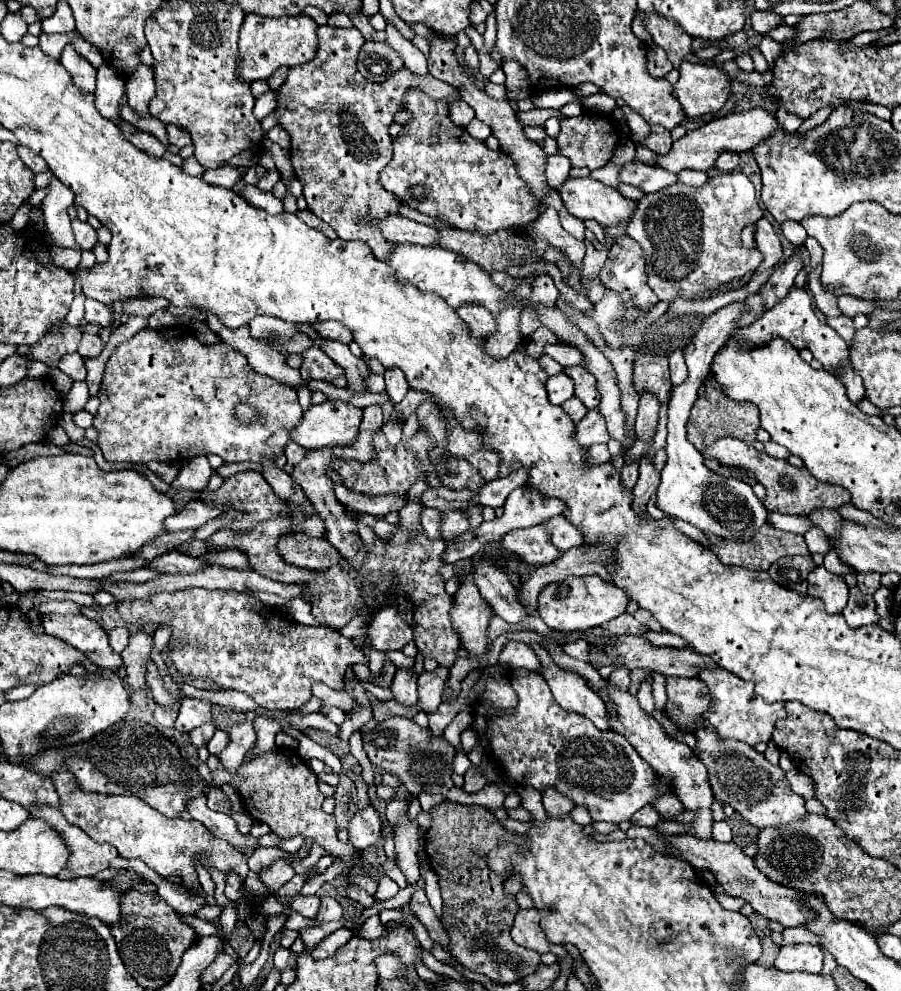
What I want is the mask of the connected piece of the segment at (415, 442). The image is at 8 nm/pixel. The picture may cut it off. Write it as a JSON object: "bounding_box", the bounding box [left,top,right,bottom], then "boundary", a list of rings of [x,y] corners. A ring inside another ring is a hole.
{"bounding_box":[333,428,441,496],"boundary":[[[421,428],[411,440],[399,442],[395,448],[391,448],[385,440],[383,432],[377,432],[373,438],[375,456],[369,462],[357,462],[357,460],[337,460],[333,464],[333,470],[341,476],[343,486],[351,492],[359,492],[365,496],[381,496],[381,494],[407,494],[407,490],[417,482],[425,480],[431,488],[441,488],[441,476],[435,470],[435,464],[429,458],[429,450],[433,450],[433,442],[427,436],[427,432]]]}

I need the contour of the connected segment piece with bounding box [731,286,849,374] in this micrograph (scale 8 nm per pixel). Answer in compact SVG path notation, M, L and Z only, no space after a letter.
M795 286L789 290L789 296L785 296L785 300L781 300L781 304L775 304L771 310L767 310L751 326L735 328L731 336L733 338L737 336L737 340L745 348L751 348L751 346L757 346L757 344L765 344L765 342L769 342L769 340L779 336L779 338L787 340L791 346L795 346L797 350L801 350L801 348L811 350L813 358L819 360L823 364L823 368L833 372L833 374L839 374L841 366L845 366L847 358L849 358L849 348L847 348L845 340L831 326L819 322L819 318L815 316L815 312L811 308L809 292L805 288L795 288Z

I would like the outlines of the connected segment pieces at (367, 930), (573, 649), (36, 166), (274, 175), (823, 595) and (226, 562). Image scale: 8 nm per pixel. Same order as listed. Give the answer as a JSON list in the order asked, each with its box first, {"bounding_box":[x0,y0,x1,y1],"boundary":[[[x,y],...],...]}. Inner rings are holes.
[{"bounding_box":[359,916,385,940],"boundary":[[[371,916],[371,918],[367,918],[367,922],[359,928],[359,936],[361,936],[361,938],[369,938],[369,940],[373,940],[373,938],[381,938],[383,932],[385,932],[385,926],[381,924],[379,916]]]},{"bounding_box":[562,639,590,662],"boundary":[[[578,639],[562,645],[563,651],[569,656],[587,662],[590,645],[583,639]]]},{"bounding_box":[17,146,47,174],"boundary":[[[17,146],[17,152],[19,152],[19,156],[21,156],[21,160],[35,172],[35,174],[39,174],[39,172],[45,172],[47,170],[47,164],[45,164],[45,160],[41,158],[41,156],[37,156],[35,152],[31,152],[29,148],[25,148],[25,146]]]},{"bounding_box":[257,170,279,192],"boundary":[[[273,170],[273,172],[267,172],[267,174],[257,182],[257,186],[259,186],[263,192],[271,192],[271,188],[275,186],[277,180],[279,180],[279,172]]]},{"bounding_box":[809,566,847,614],"boundary":[[[817,566],[809,574],[809,594],[825,602],[825,610],[829,614],[841,614],[847,604],[847,584],[843,576],[827,572],[823,566]]]},{"bounding_box":[201,549,250,570],"boundary":[[[226,549],[220,551],[209,552],[202,555],[201,558],[209,564],[218,564],[226,568],[235,568],[245,570],[250,567],[249,560],[245,553],[237,549]]]}]

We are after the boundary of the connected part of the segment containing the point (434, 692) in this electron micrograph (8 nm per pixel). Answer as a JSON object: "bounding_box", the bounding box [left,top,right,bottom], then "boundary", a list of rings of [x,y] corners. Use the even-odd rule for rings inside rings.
{"bounding_box":[419,668,449,712],"boundary":[[[435,668],[433,672],[421,672],[419,676],[419,704],[423,712],[433,712],[441,704],[441,694],[449,678],[447,668]]]}

